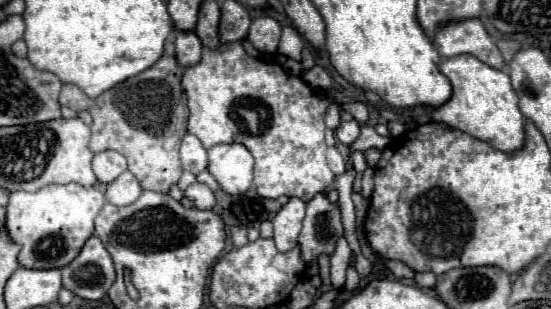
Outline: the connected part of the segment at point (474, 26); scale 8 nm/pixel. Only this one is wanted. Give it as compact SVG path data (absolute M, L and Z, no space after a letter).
M479 19L445 25L435 33L435 47L441 57L455 57L469 53L493 69L503 69L503 57L493 39L487 35Z

